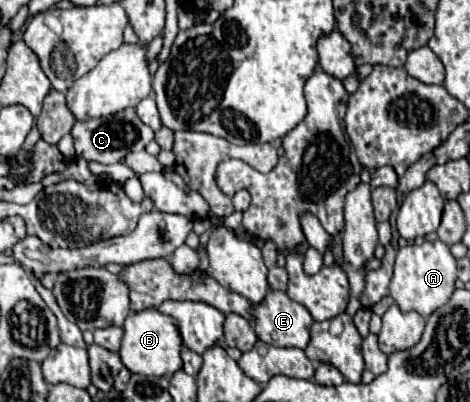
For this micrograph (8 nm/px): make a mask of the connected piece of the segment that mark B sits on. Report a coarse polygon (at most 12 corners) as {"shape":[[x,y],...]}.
{"shape":[[157,309],[131,313],[121,361],[131,373],[181,369],[181,333]]}

